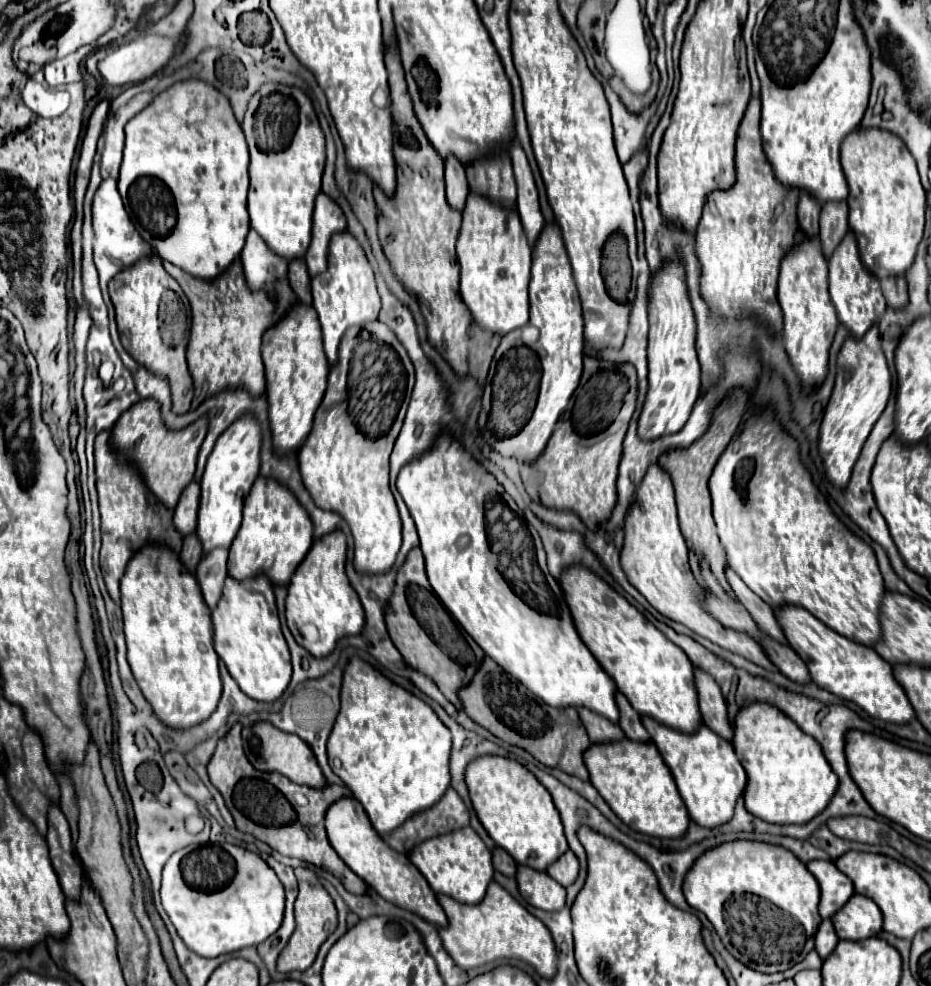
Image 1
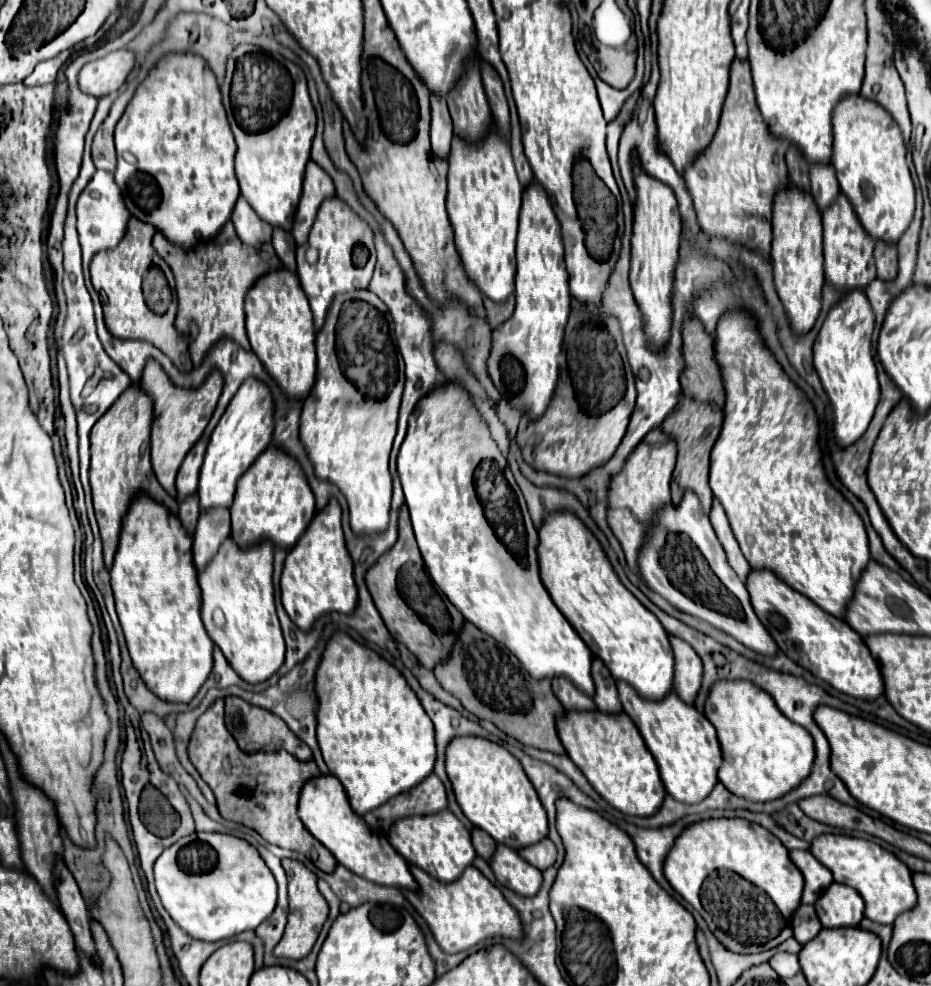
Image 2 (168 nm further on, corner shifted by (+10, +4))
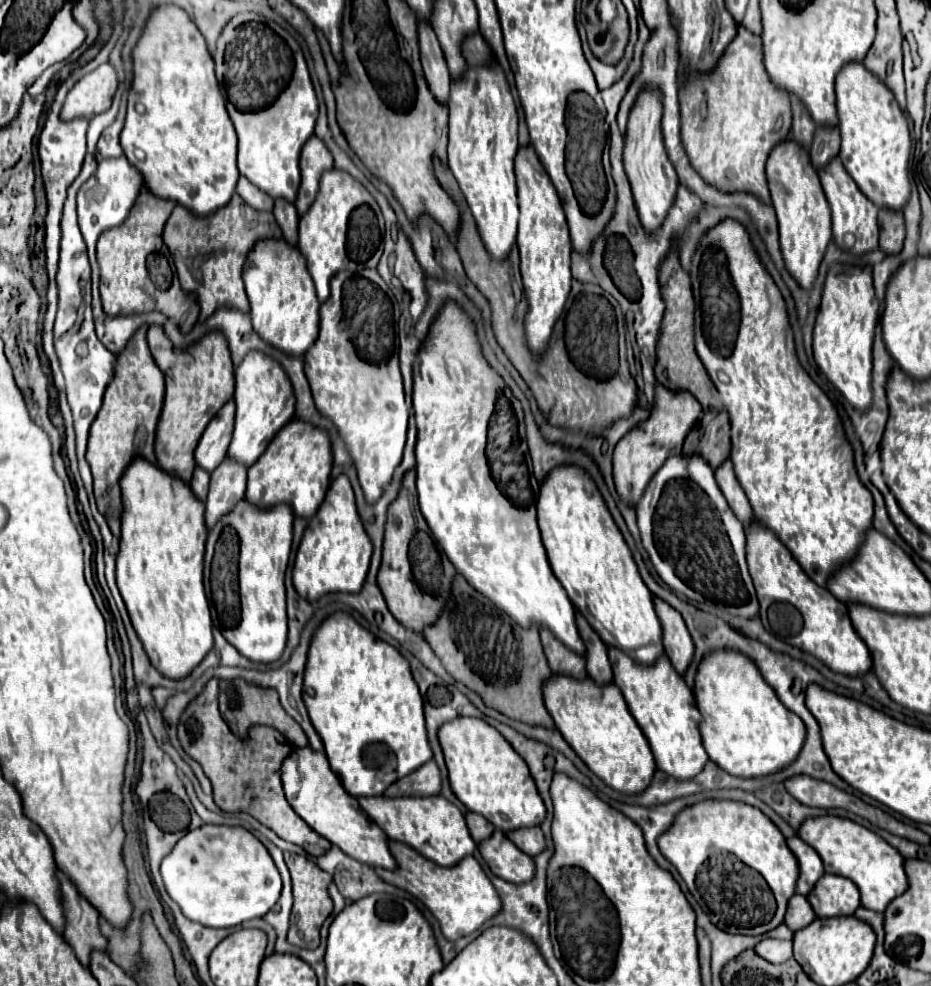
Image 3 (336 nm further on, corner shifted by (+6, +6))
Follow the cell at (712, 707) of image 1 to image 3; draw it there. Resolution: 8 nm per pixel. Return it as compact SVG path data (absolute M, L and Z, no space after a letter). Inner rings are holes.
M655 598L655 610L663 626L665 654L671 660L673 668L683 676L695 656L695 646L693 640L689 638L689 630L681 620L681 614L675 608L671 608L667 602Z

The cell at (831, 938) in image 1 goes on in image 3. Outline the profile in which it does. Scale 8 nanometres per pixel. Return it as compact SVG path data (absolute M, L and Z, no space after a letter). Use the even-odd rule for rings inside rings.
M795 894L791 900L789 900L789 906L787 906L787 914L785 914L785 924L797 932L805 926L809 926L817 916L813 914L813 908L809 906L809 900L801 894Z

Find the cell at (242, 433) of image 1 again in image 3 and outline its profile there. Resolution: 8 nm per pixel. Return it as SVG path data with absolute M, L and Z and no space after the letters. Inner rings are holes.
M249 352L235 372L235 428L227 448L227 458L249 468L265 452L273 436L295 416L295 396L281 366L261 352Z

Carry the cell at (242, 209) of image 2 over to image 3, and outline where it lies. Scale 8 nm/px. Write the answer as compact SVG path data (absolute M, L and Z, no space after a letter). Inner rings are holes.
M243 176L237 182L237 194L245 200L245 204L253 206L259 212L271 212L273 210L273 198L269 198L265 192L261 192L257 186L253 186Z

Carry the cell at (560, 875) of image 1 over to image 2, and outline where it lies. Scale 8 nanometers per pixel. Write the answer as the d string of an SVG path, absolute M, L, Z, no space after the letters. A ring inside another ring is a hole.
M543 838L539 844L531 844L527 848L521 848L519 856L525 858L535 868L545 870L547 866L551 866L555 862L557 850L555 850L555 846L553 846L553 842L549 838Z

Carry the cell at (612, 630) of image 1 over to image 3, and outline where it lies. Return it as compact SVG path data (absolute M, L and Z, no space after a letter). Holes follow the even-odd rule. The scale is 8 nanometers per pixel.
M571 466L555 468L541 486L541 494L537 502L537 518L539 518L541 540L547 550L551 570L555 578L561 582L561 586L565 588L573 606L577 606L581 616L593 626L593 630L601 636L601 640L607 646L625 652L637 664L653 666L657 658L665 654L665 648L661 642L663 628L653 608L653 596L643 584L637 572L637 566L633 562L633 556L619 528L615 526L609 510L605 508L605 502L601 500L597 486L591 482L591 478L579 468L571 468Z

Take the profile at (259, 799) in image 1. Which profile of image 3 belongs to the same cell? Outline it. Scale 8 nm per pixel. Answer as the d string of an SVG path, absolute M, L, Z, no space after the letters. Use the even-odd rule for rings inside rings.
M211 680L205 690L187 706L177 730L183 750L201 764L203 772L211 780L215 804L223 812L247 812L255 820L271 828L279 838L301 846L311 856L321 856L329 852L331 844L315 830L311 830L301 818L297 818L295 810L285 798L281 786L281 766L285 758L293 752L293 744L269 726L255 726L253 734L245 742L233 736L229 726L219 716L217 680Z

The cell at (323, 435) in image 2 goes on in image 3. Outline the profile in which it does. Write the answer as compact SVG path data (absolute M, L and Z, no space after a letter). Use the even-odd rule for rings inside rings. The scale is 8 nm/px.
M339 272L331 282L331 296L321 306L319 338L305 354L305 376L309 380L315 408L337 428L345 450L357 470L357 480L367 504L377 502L389 486L395 468L401 462L407 438L407 406L403 402L403 378L399 360L393 356L387 366L363 362L343 328L343 284L347 278L361 278L351 272Z

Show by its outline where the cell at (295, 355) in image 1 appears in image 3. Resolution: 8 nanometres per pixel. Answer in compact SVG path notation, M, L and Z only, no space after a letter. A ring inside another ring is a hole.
M285 240L257 242L245 262L243 282L251 304L251 322L261 340L283 354L303 358L317 340L320 302L299 248L289 246Z

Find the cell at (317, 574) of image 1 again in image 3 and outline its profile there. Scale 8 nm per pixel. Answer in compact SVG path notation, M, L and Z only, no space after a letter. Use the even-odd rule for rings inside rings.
M337 476L319 506L317 514L309 520L303 540L299 544L295 566L293 566L293 586L297 594L309 602L331 594L347 592L357 594L361 590L371 560L371 542L363 530L355 508L355 496L347 476Z

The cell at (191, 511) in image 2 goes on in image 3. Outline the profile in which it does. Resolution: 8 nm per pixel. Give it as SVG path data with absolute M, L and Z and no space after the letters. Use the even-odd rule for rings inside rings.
M195 468L189 486L191 486L193 494L195 494L201 502L205 502L205 498L207 498L207 490L209 490L209 474L207 474L205 470L201 470L201 468Z

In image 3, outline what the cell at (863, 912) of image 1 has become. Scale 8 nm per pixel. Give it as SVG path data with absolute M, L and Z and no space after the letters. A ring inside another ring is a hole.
M825 874L815 884L807 900L819 918L853 916L861 906L857 886L849 878L841 878L837 874Z

